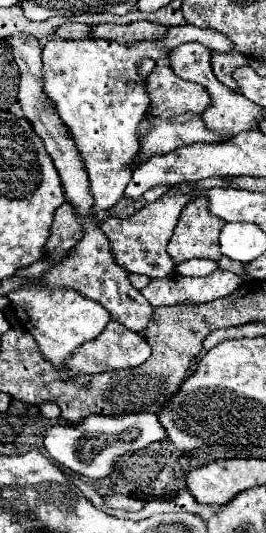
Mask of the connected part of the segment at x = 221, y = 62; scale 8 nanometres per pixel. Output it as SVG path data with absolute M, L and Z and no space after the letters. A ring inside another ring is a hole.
M212 53L212 69L214 69L214 75L230 91L236 91L236 81L232 79L232 71L236 67L242 67L242 65L248 65L248 57L242 55L242 53L240 55L238 53Z

